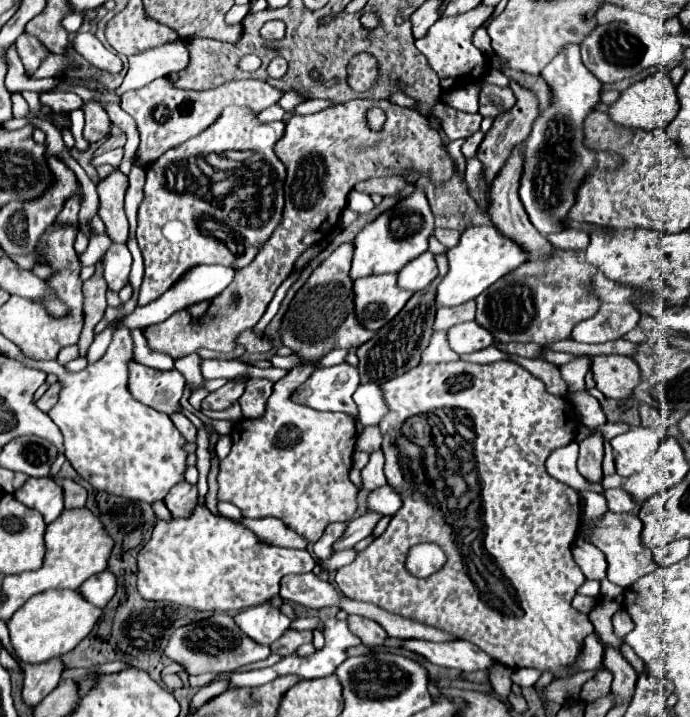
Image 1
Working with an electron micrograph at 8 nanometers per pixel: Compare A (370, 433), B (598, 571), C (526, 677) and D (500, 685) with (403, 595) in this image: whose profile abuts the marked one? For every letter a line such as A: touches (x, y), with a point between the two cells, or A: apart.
A: touches (382, 436)
B: touches (575, 560)
C: touches (529, 667)
D: touches (504, 665)

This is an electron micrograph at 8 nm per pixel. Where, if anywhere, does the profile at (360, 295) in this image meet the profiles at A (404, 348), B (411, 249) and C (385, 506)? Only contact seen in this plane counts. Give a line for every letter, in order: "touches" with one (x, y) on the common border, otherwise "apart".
A: touches (396, 315)
B: touches (374, 274)
C: apart

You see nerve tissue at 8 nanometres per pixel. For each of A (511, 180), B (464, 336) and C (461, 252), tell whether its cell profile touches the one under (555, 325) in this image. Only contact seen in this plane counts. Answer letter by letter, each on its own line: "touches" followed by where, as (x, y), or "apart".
A: touches (541, 258)
B: touches (485, 329)
C: touches (499, 278)

